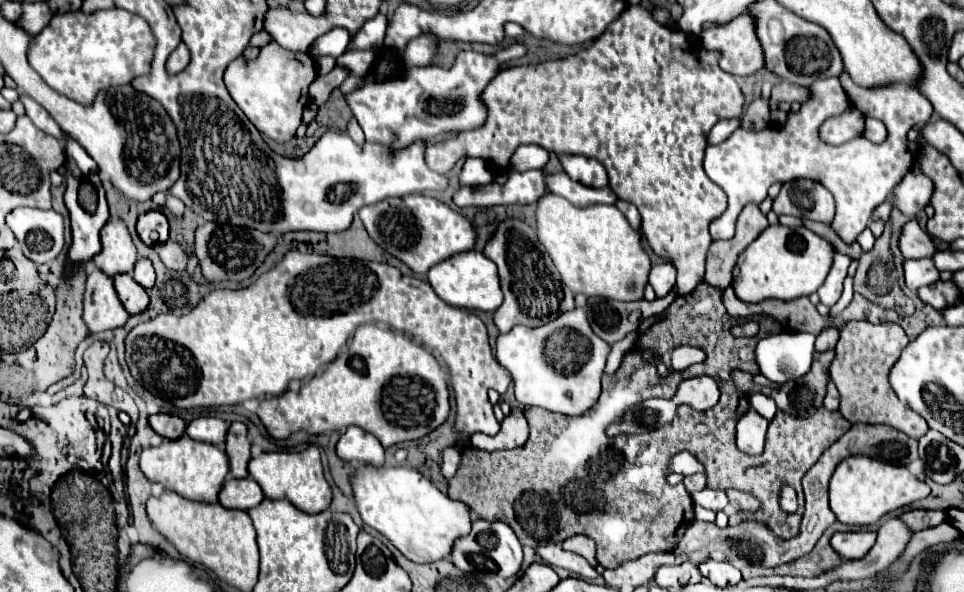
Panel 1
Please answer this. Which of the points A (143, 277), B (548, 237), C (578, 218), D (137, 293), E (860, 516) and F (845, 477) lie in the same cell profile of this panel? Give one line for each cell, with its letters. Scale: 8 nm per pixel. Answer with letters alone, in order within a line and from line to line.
A
B C
D
E F

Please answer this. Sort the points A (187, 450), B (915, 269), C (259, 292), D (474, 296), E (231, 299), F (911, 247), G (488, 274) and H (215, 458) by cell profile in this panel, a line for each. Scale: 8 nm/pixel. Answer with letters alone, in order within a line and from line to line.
A H
B
C E
D G
F

